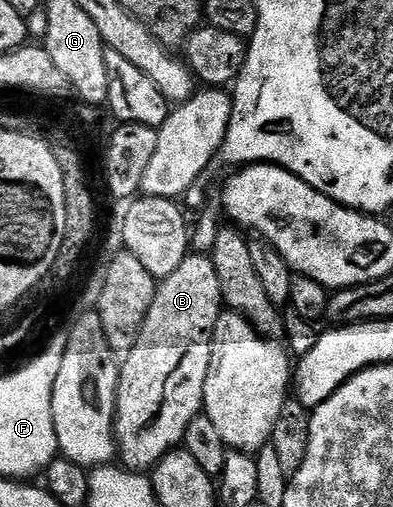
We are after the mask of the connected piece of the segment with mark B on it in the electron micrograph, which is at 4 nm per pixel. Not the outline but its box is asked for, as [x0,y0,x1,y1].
[113,255,222,471]

